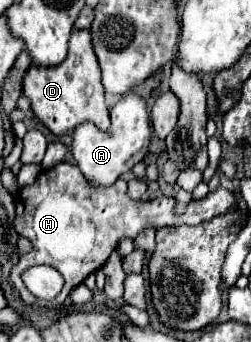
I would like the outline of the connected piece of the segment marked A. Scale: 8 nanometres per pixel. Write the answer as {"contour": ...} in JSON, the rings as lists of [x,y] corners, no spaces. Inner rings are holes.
{"contour":[[[130,91],[110,109],[112,125],[108,131],[98,131],[92,123],[82,123],[74,131],[72,155],[82,171],[84,179],[90,187],[110,187],[116,179],[120,179],[126,171],[130,171],[136,163],[144,159],[150,145],[150,115],[146,111],[146,103],[140,95]]]}

